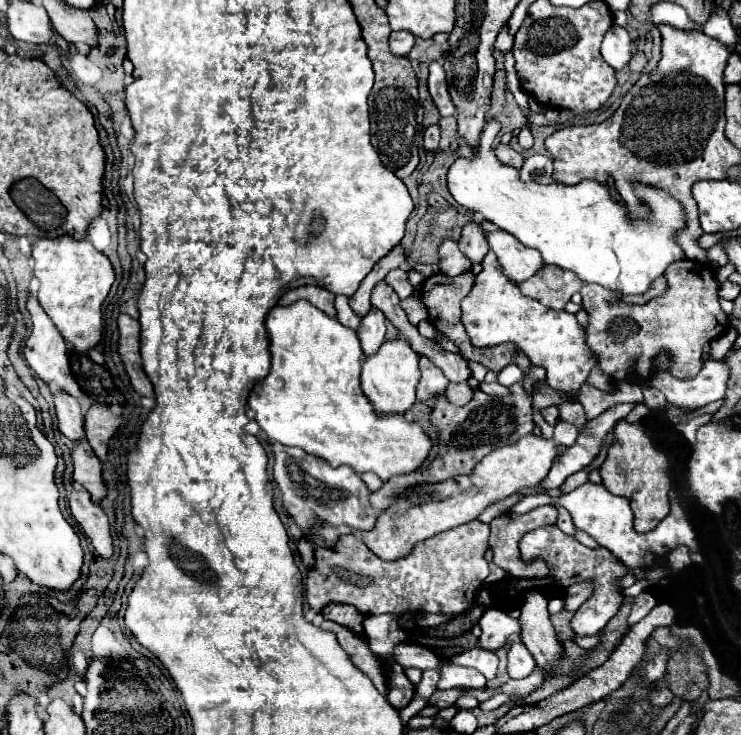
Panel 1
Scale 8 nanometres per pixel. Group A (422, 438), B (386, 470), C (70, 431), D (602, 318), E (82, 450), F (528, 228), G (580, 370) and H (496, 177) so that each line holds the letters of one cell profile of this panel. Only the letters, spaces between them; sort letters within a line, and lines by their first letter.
A B
C
D
E
F H
G

